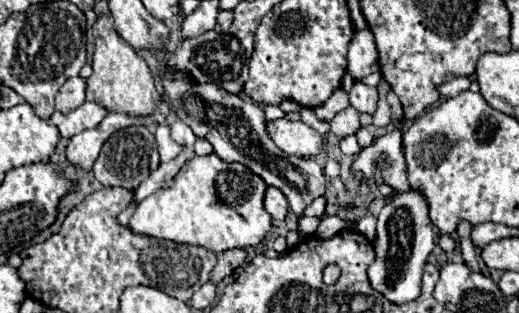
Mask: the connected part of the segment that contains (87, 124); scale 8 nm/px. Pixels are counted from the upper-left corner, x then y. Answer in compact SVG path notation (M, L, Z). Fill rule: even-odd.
M82 103L78 109L70 111L70 113L60 113L54 111L52 117L48 119L50 125L56 125L62 137L74 137L76 133L82 133L86 129L96 127L104 117L108 115L108 111L96 103Z

